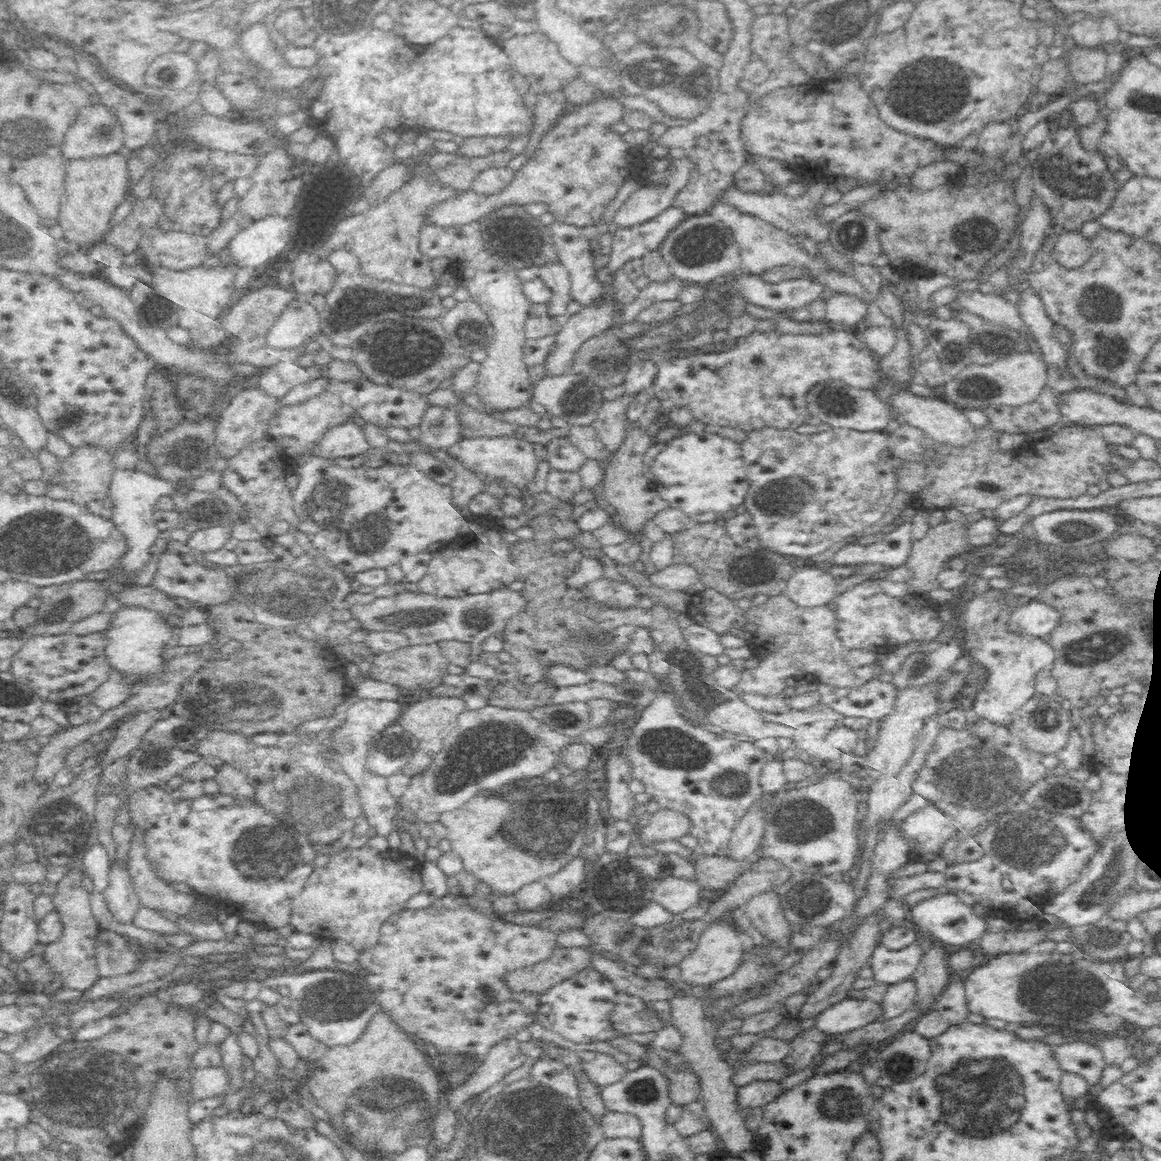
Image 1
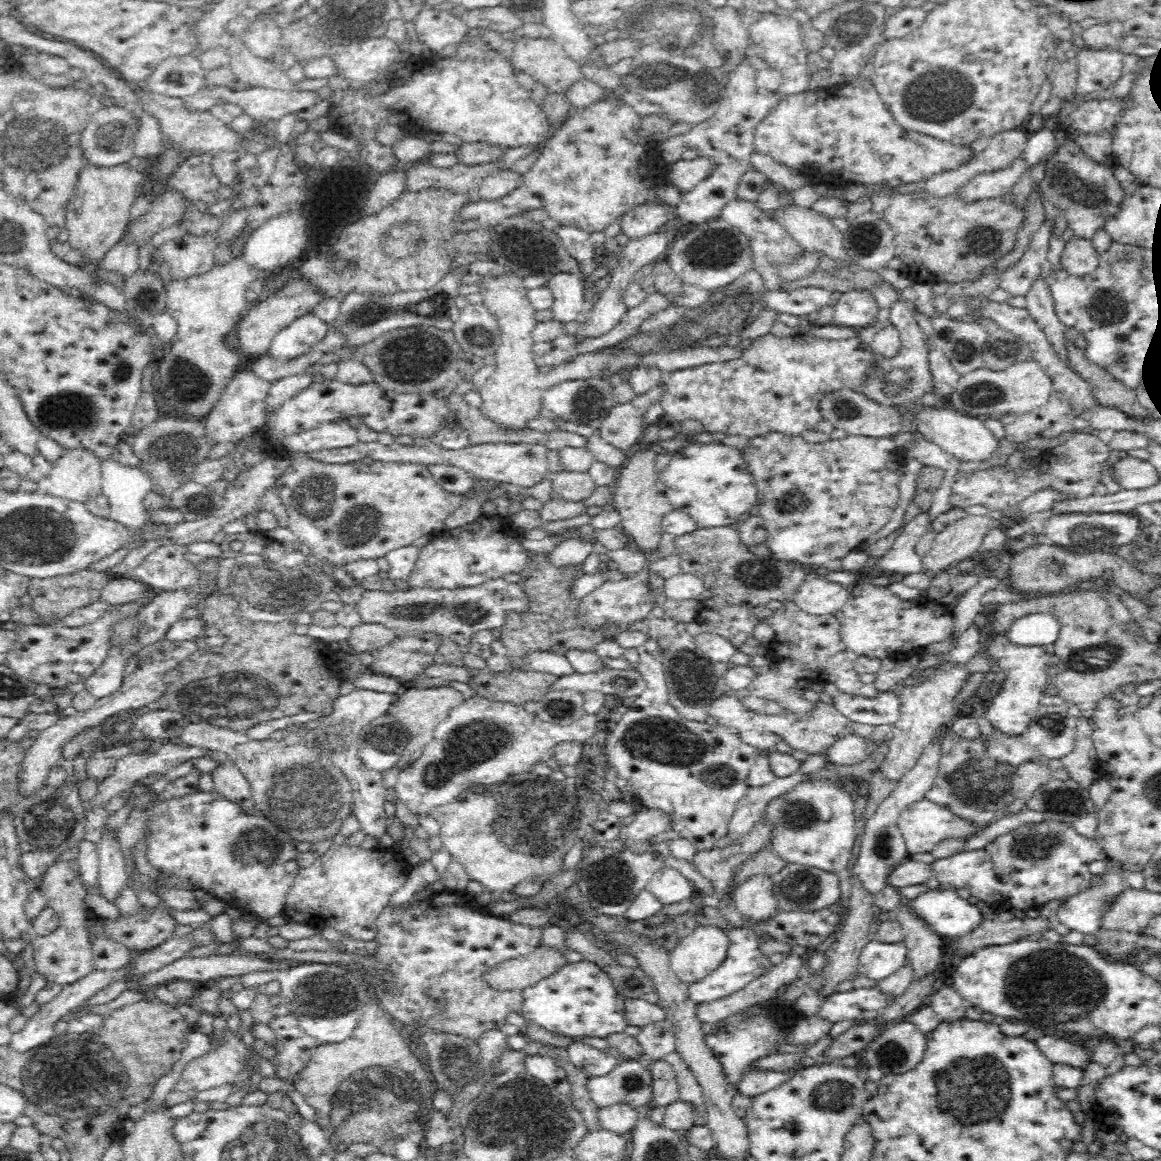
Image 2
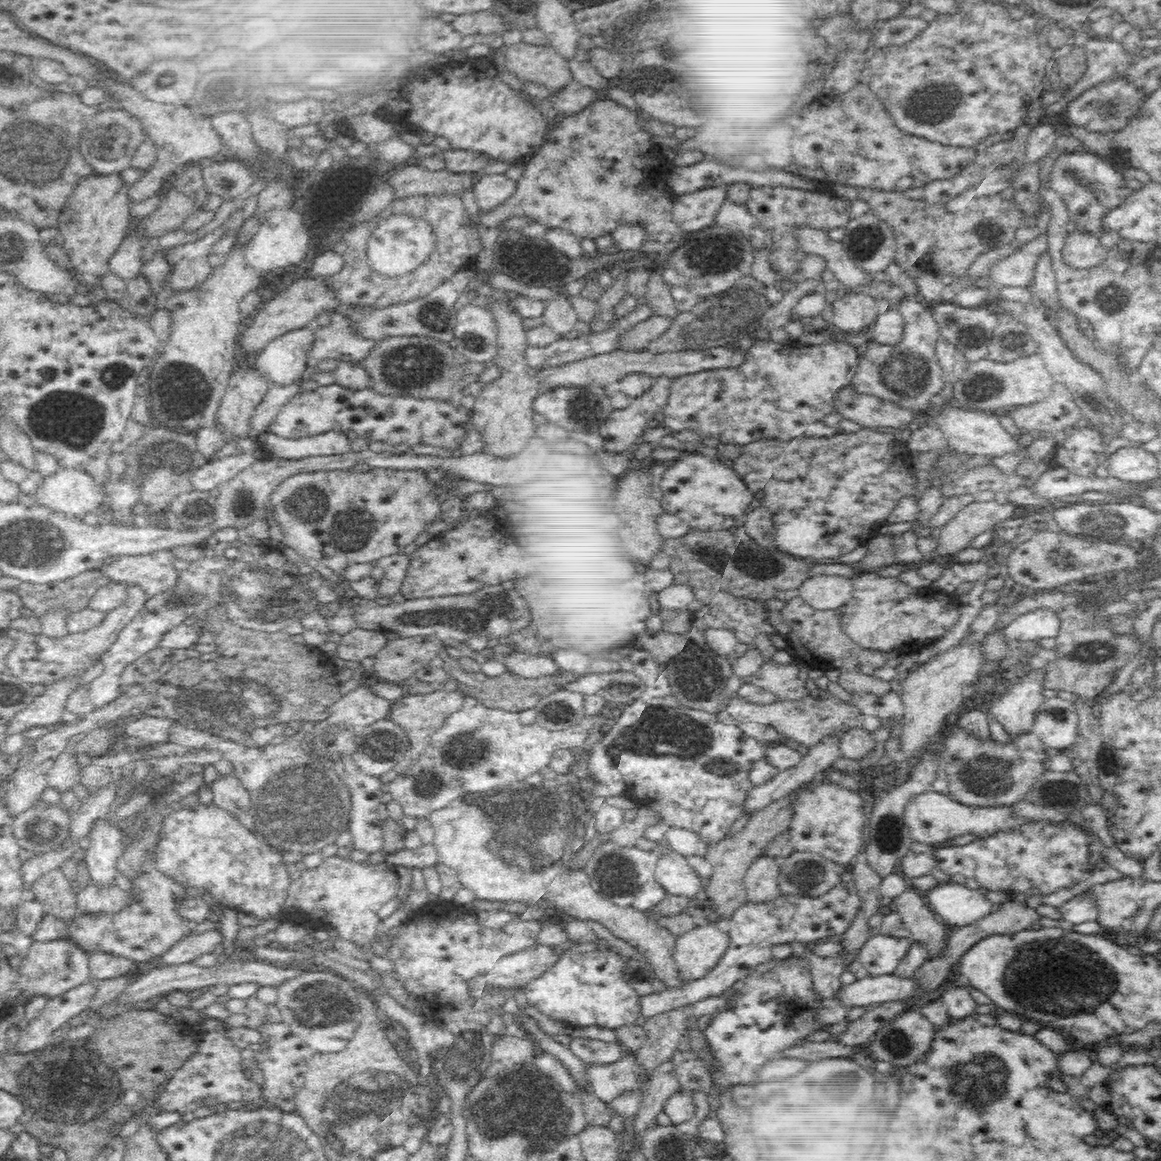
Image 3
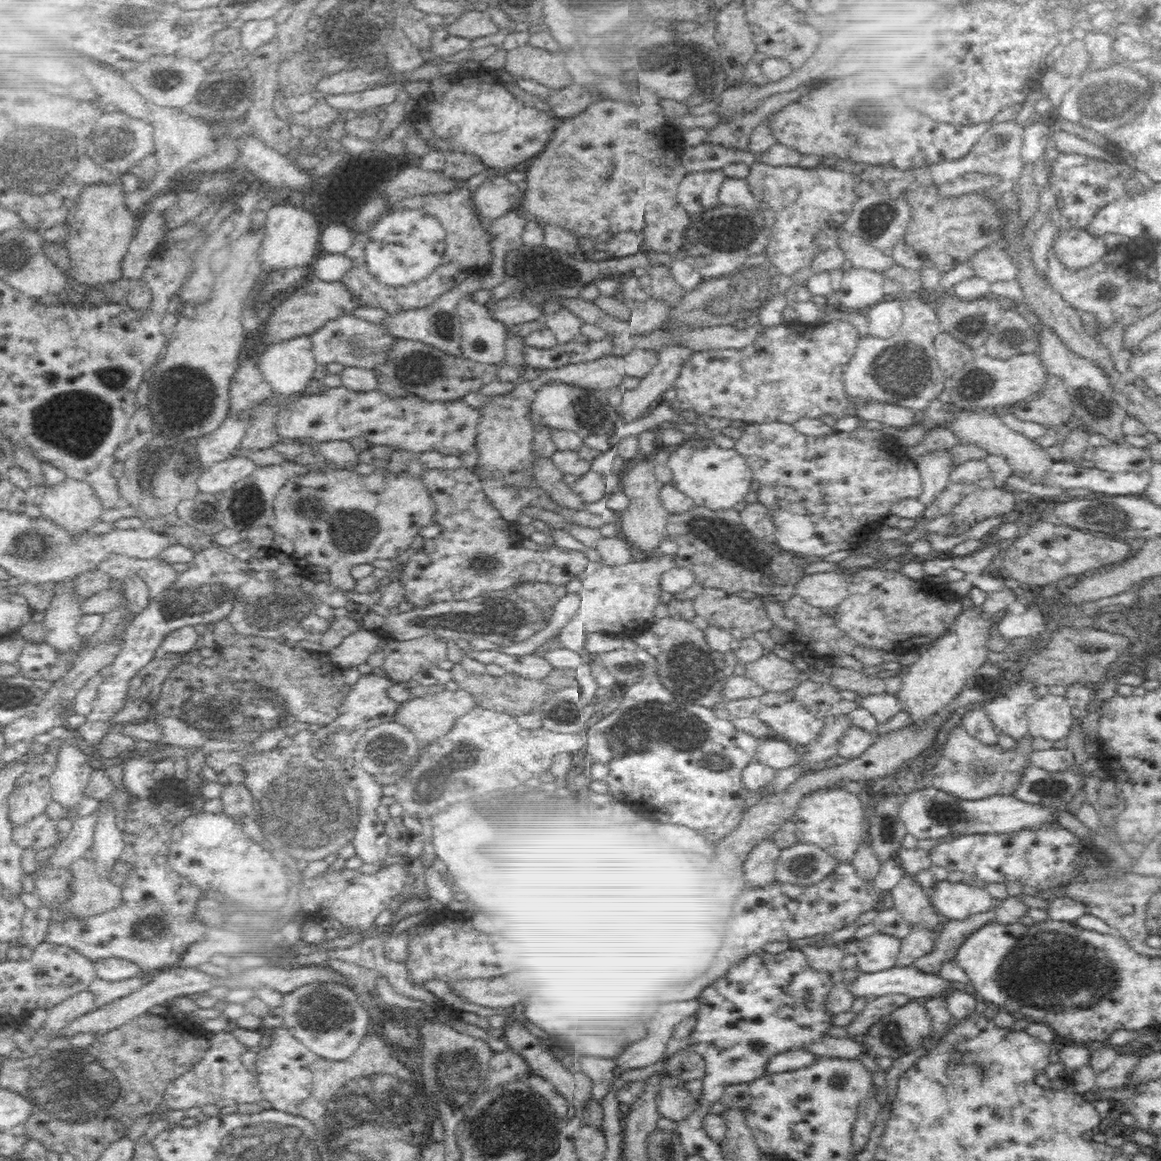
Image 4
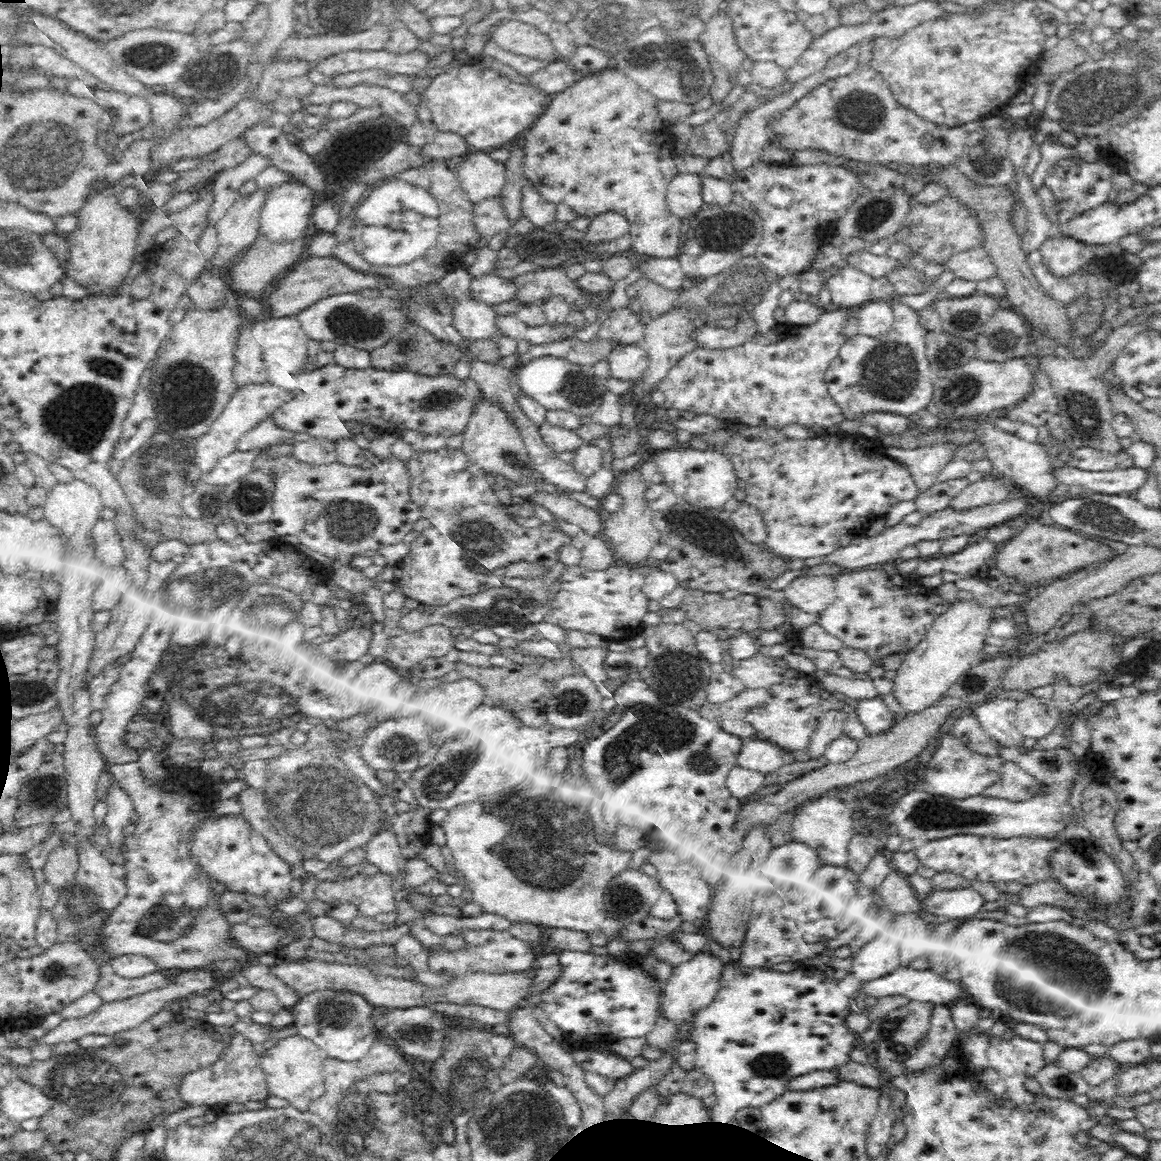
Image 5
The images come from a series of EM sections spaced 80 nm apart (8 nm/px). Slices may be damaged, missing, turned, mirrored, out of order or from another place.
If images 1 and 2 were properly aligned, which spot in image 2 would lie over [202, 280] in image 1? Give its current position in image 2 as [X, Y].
[211, 286]

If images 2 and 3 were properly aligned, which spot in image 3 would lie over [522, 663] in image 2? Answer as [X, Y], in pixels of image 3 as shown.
[517, 671]

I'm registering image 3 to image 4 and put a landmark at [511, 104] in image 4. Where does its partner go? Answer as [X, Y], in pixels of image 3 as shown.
[507, 100]

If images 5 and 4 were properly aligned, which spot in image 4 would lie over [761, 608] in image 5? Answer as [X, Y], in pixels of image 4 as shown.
[773, 606]

